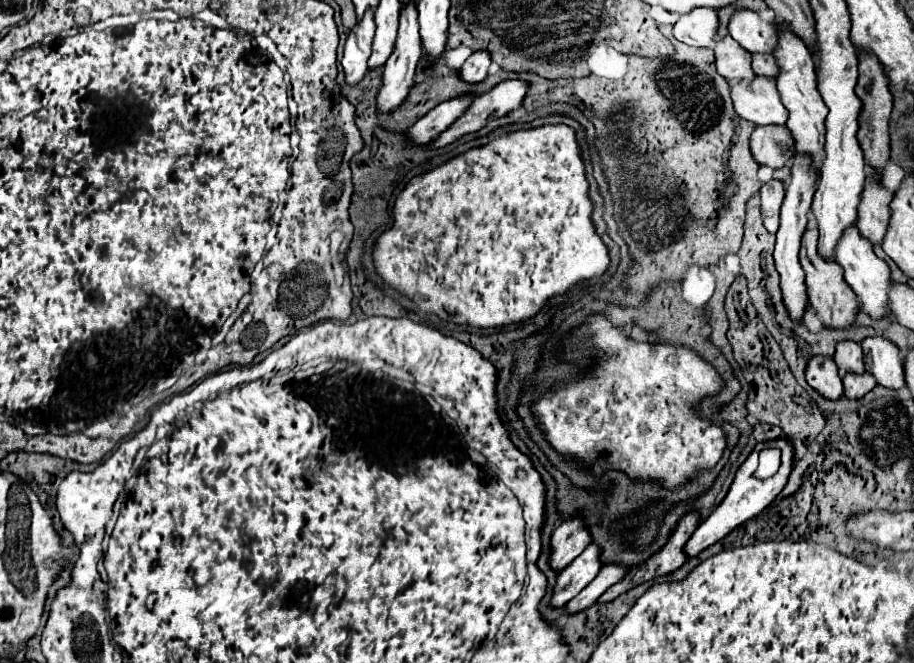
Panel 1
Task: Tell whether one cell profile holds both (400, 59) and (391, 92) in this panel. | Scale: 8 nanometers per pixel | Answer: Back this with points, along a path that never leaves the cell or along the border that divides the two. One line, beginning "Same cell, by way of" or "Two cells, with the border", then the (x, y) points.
Same cell, by way of (397, 76)

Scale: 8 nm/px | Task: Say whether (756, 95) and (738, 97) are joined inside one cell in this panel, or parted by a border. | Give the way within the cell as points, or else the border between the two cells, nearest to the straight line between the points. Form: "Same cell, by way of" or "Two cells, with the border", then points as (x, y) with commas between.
Same cell, by way of (747, 97)

